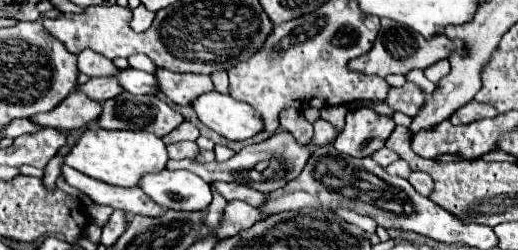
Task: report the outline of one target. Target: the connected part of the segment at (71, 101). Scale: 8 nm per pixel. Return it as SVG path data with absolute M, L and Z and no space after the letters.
M72 91L62 103L58 103L58 107L30 117L30 121L40 127L76 129L76 127L84 127L86 123L98 119L100 113L102 113L100 103L88 99L86 95L80 95L80 91Z

